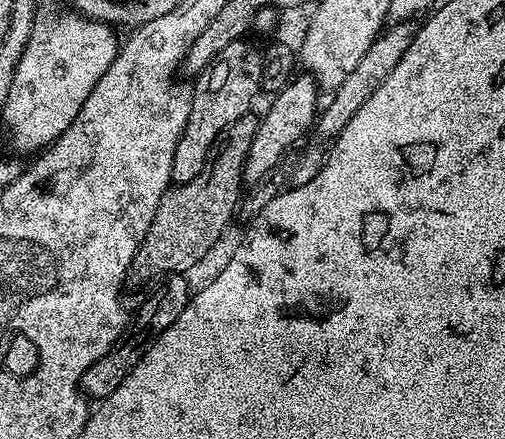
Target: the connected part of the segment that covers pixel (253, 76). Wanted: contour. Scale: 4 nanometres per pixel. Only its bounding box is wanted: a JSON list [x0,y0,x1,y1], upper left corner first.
[170,40,263,186]

